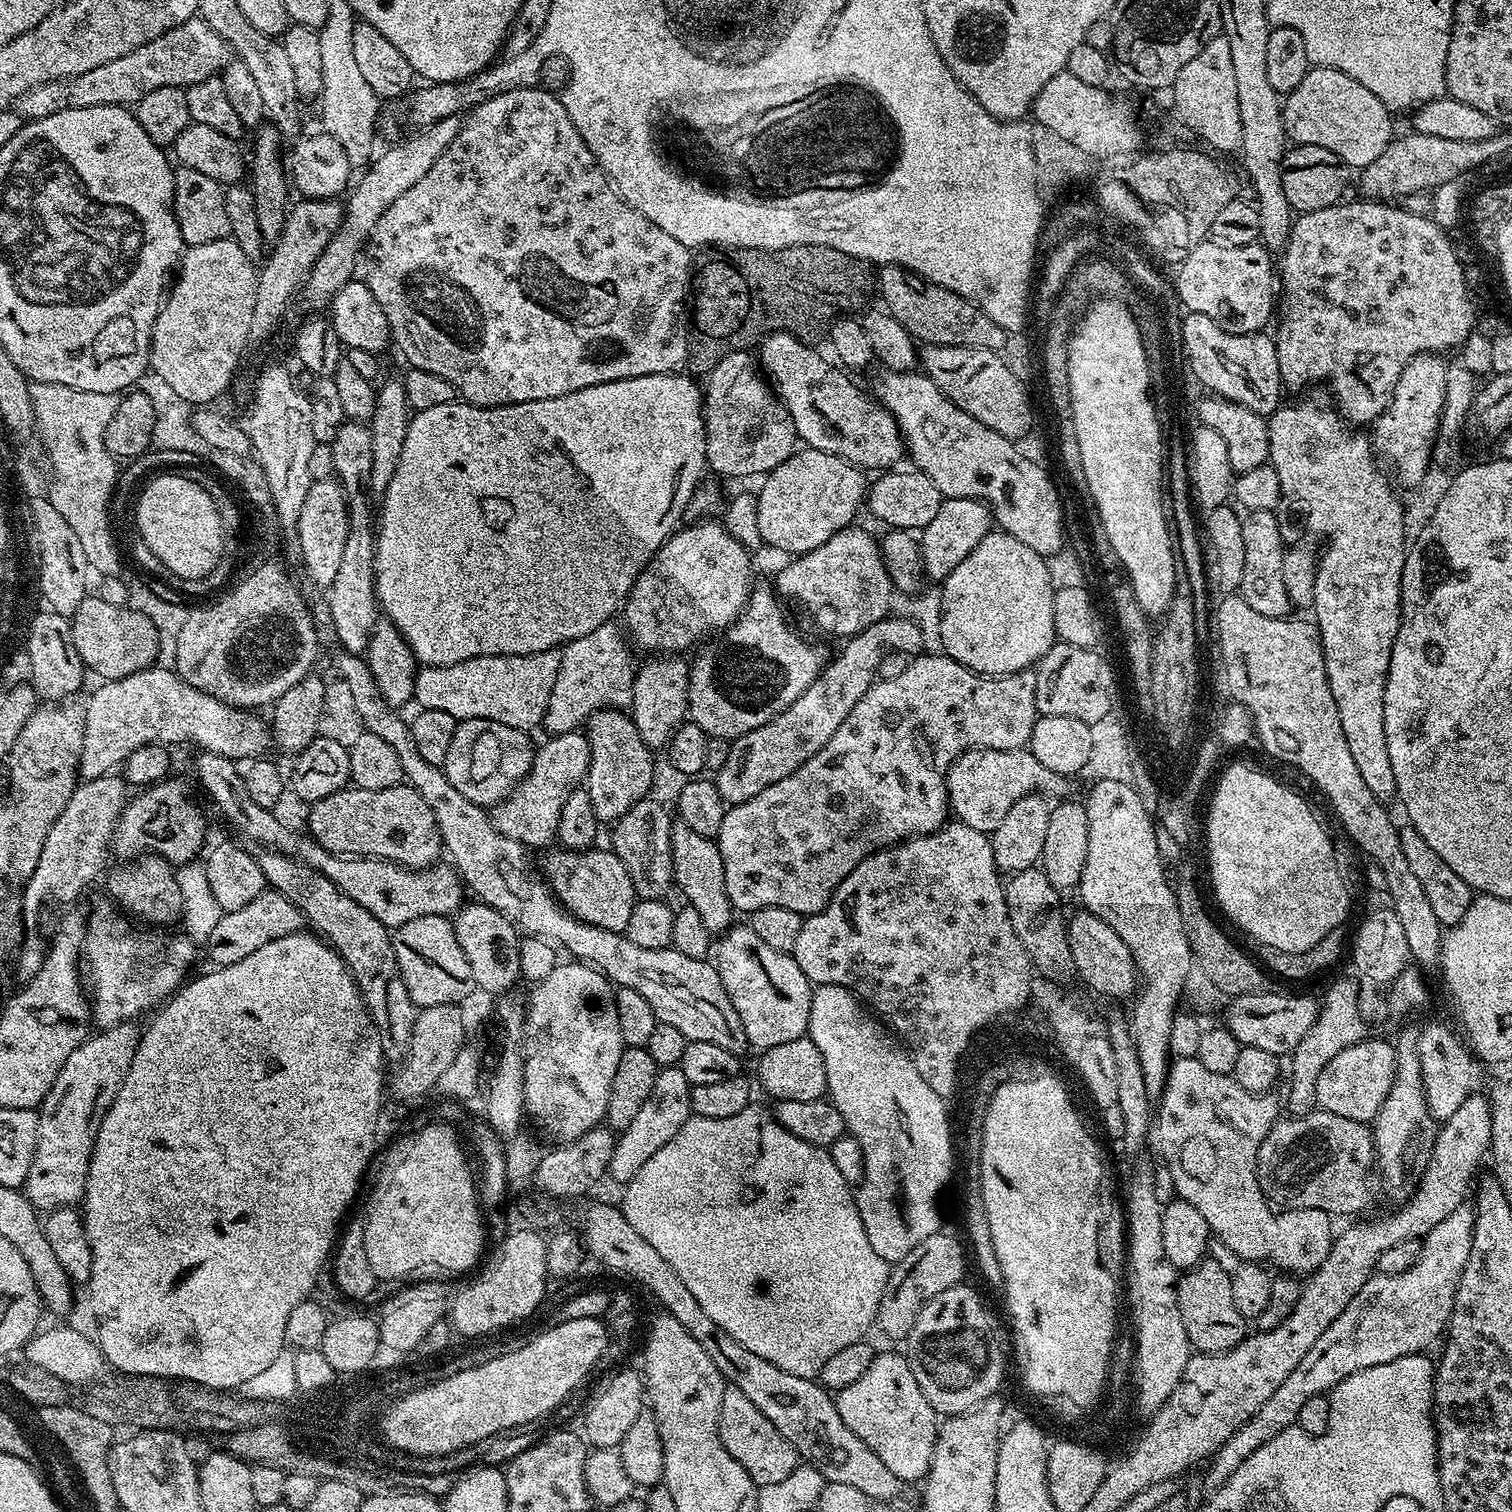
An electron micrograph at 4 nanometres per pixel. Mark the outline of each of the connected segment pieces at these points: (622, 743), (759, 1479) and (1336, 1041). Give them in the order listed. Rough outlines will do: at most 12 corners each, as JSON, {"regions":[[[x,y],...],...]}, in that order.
{"regions":[[[631,715],[586,721],[586,791],[601,825],[651,793],[654,752]],[[725,1387],[718,1430],[758,1486],[798,1466],[794,1446],[742,1394]],[[1355,987],[1322,996],[1306,1038],[1290,1053],[1286,1108],[1317,1107],[1322,1066],[1365,1039]]]}

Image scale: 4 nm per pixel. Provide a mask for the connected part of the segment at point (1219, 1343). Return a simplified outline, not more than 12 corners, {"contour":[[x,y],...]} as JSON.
{"contour":[[1205,1258],[1176,1281],[1197,1353],[1229,1352],[1249,1335],[1231,1272]]}

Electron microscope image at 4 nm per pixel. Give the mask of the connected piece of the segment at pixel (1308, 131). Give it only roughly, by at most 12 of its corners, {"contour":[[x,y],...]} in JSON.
{"contour":[[1309,67],[1282,100],[1293,145],[1363,170],[1394,138],[1362,82]]}

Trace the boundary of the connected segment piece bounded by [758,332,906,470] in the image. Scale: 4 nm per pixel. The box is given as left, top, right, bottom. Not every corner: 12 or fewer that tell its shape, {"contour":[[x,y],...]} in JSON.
{"contour":[[769,332],[761,373],[807,447],[861,470],[905,459],[896,419],[847,371]]}

